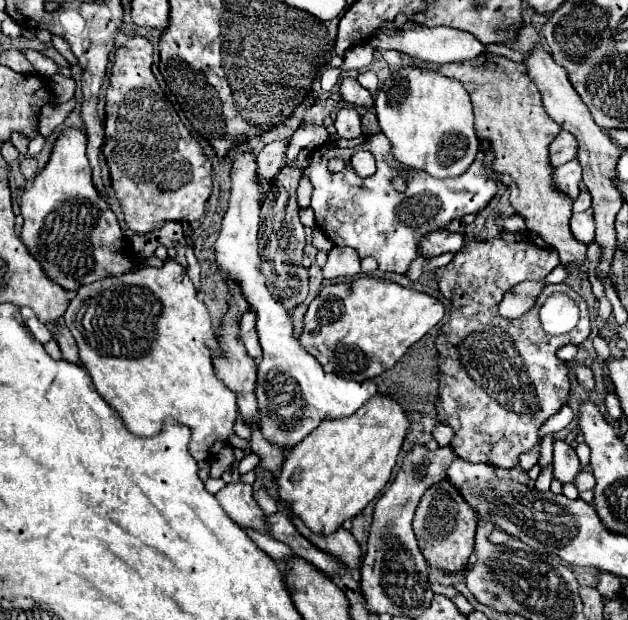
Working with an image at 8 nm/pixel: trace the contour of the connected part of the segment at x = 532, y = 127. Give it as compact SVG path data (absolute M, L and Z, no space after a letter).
M400 52L406 66L416 66L432 72L440 72L458 80L470 94L474 108L474 130L482 142L488 142L494 152L492 172L500 182L518 188L518 202L512 202L514 210L526 220L528 230L538 234L546 244L558 250L564 264L582 264L586 256L586 244L574 240L568 220L572 216L572 200L562 192L556 192L552 184L552 166L548 164L548 144L560 132L560 126L546 114L542 96L528 78L522 62L498 56L490 52L482 60L466 60L458 64L434 64L422 62Z

